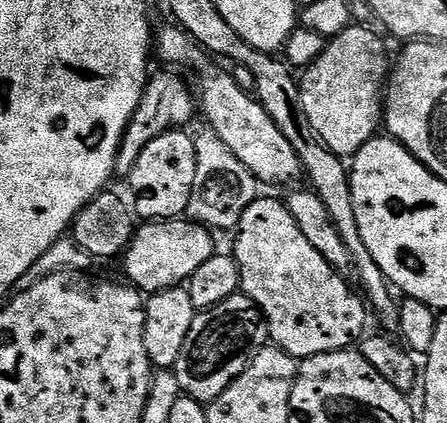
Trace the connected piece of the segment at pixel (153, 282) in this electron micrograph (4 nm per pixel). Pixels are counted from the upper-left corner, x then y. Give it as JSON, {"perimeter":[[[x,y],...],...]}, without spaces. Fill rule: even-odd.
{"perimeter":[[[189,219],[141,224],[122,254],[124,273],[128,276],[125,278],[148,295],[183,286],[194,275],[194,271],[198,271],[198,267],[202,267],[202,263],[206,263],[206,259],[217,252],[212,236],[212,229]]]}

